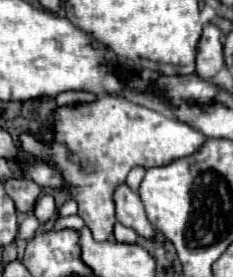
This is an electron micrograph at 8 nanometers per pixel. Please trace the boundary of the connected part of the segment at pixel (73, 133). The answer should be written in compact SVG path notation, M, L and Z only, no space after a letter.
M102 95L90 105L60 107L56 111L56 133L58 133L58 139L52 139L50 145L34 139L34 135L30 135L30 133L24 133L20 137L22 149L26 153L30 153L32 157L46 159L48 163L52 163L54 167L58 167L62 171L68 187L74 191L74 197L78 201L78 215L84 219L86 227L90 227L94 239L102 239L102 241L112 237L112 229L116 223L114 201L110 199L110 195L114 193L114 187L118 187L118 183L126 181L126 175L130 173L130 169L134 169L134 167L150 169L150 167L170 165L182 157L198 153L202 149L202 145L206 143L204 133L200 133L198 129L194 129L188 123L178 121L174 115L158 113L148 107L136 105L124 97L112 97L112 95Z

